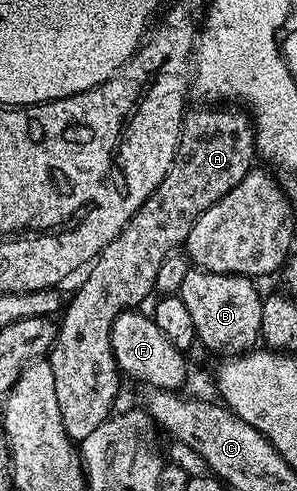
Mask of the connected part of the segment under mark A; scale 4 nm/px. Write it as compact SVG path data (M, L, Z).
M237 106L201 107L205 108L186 111L181 122L181 141L163 182L159 182L147 202L135 210L127 226L92 261L85 281L74 296L68 297L63 309L47 359L51 374L55 374L59 414L74 442L87 438L114 411L113 403L123 381L123 373L111 350L111 326L115 318L121 312L136 309L149 295L154 295L163 258L178 251L191 234L191 226L223 194L235 190L254 167L255 129L250 113Z

